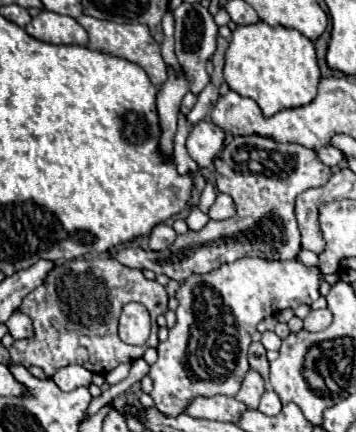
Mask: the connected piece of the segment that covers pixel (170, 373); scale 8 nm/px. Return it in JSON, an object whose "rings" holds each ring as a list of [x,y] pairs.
{"rings":[[[243,256],[231,264],[221,264],[217,270],[211,270],[207,274],[191,274],[189,278],[185,278],[175,294],[179,302],[177,324],[169,330],[169,338],[157,346],[159,358],[149,370],[149,376],[153,380],[151,398],[155,400],[155,406],[167,416],[177,416],[185,410],[185,404],[193,396],[235,396],[249,370],[247,348],[251,344],[255,326],[273,312],[285,308],[295,310],[295,306],[299,304],[313,304],[319,298],[319,282],[319,268],[307,268],[299,260],[271,262],[249,256]]]}

